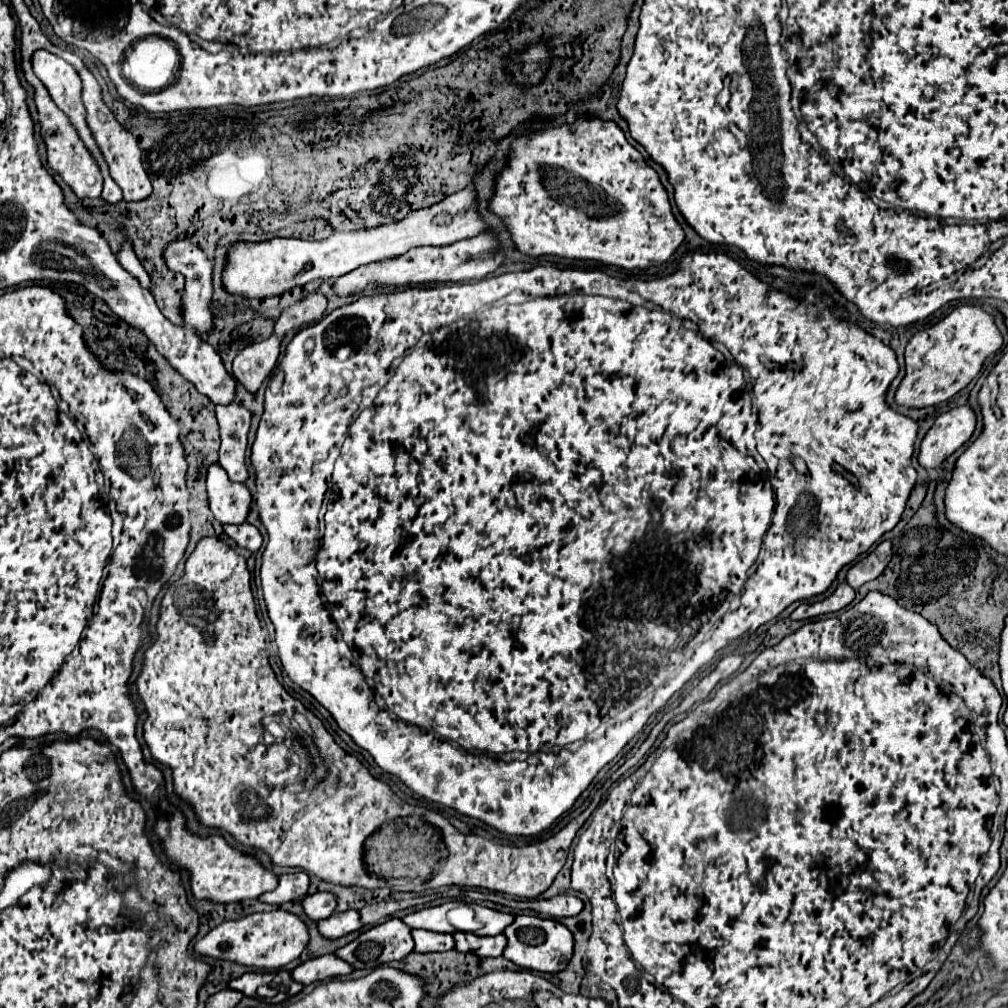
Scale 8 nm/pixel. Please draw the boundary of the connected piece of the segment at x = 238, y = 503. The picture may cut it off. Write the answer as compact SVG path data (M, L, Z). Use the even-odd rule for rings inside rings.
M210 465L206 485L210 509L220 523L240 525L246 521L252 505L252 493L244 483L230 481L220 465Z

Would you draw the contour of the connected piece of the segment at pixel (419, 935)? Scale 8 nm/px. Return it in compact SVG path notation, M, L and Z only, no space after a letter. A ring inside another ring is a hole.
M414 929L414 951L418 953L434 953L434 951L450 951L454 949L454 937L452 933L434 933L434 931L424 931L424 929Z

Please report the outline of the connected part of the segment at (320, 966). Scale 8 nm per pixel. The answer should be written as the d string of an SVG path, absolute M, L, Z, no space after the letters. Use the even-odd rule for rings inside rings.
M322 955L322 957L308 959L300 967L296 967L292 971L292 977L302 985L310 985L310 983L316 983L316 981L326 981L326 979L350 975L352 971L354 971L354 967L350 967L350 963L342 961L340 957Z

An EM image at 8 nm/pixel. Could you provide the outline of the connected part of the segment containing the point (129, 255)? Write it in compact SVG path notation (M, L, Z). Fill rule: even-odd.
M124 243L124 245L122 245L122 249L120 249L120 253L118 253L118 261L120 261L120 265L122 265L128 273L132 273L132 275L140 281L140 285L142 285L144 289L150 287L150 277L148 277L146 269L142 267L142 263L138 261L138 257L134 255L130 243Z

